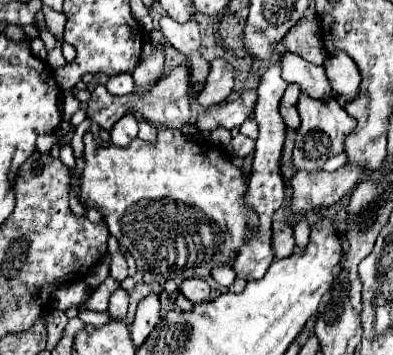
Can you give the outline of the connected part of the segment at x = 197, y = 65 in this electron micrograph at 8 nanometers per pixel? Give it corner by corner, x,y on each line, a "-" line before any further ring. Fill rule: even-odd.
171,16
161,18
161,32
167,38
171,46
175,46
179,52
183,52
189,60
189,66
193,66
197,86
205,86
207,74
209,74
209,64
201,58
199,48
201,48
201,38
199,38
199,22
187,20
187,22
177,22

